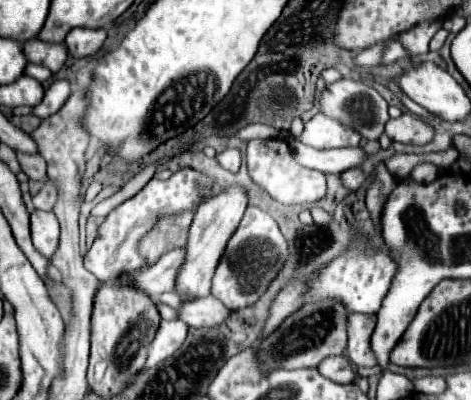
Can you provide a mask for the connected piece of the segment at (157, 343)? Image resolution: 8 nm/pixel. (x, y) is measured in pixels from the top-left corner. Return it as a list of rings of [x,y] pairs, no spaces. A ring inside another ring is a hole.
[[[179,319],[175,321],[161,321],[157,335],[153,343],[149,345],[149,357],[147,357],[147,367],[155,367],[163,359],[171,357],[185,341],[187,337],[187,325]]]

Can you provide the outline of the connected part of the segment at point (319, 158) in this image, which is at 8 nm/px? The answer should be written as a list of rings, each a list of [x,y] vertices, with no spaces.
[[[295,143],[295,147],[291,149],[293,149],[293,159],[297,159],[297,163],[309,169],[317,169],[333,175],[339,175],[351,167],[357,167],[365,159],[365,151],[361,147],[317,151],[315,147],[305,147],[303,143]]]

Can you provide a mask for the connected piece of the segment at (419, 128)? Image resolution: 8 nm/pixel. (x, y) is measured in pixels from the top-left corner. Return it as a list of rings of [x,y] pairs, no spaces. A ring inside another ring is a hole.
[[[401,115],[399,119],[389,119],[385,125],[385,133],[393,141],[401,143],[415,143],[415,145],[425,145],[433,139],[433,129],[411,115]]]

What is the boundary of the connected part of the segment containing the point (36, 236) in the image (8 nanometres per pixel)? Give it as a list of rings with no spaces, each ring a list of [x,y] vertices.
[[[33,211],[31,215],[31,239],[35,249],[45,257],[53,259],[53,253],[59,247],[59,221],[53,213]]]

